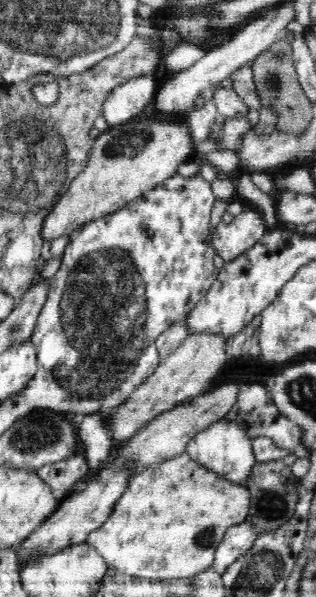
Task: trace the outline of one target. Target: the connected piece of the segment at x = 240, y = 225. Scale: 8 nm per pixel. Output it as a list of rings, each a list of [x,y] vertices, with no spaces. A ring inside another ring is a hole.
[[[244,202],[243,211],[232,222],[219,223],[212,229],[211,242],[214,251],[227,263],[249,251],[268,230],[259,210]]]

